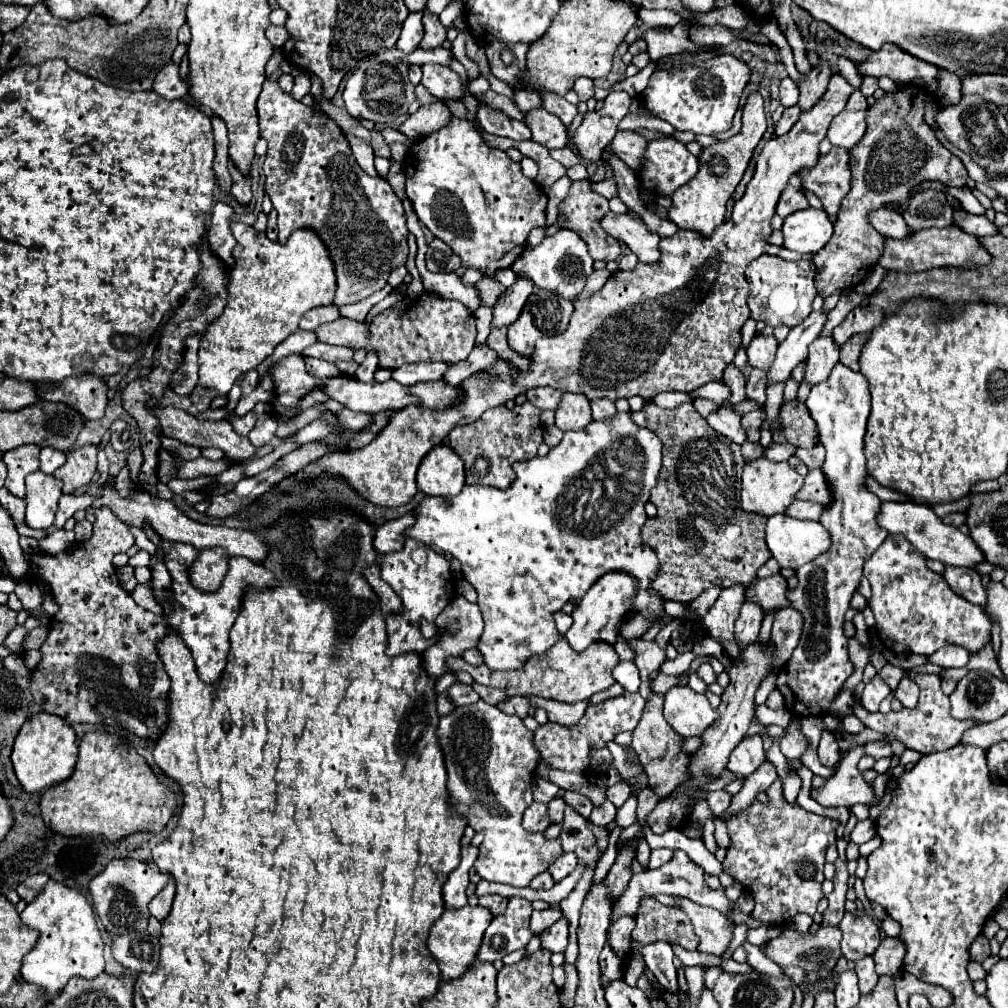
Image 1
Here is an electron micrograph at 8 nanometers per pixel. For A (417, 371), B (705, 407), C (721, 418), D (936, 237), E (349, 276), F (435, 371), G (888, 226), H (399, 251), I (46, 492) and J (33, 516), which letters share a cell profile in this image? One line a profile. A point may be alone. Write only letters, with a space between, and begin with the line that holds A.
A F
B
C
D
E H
G
I J

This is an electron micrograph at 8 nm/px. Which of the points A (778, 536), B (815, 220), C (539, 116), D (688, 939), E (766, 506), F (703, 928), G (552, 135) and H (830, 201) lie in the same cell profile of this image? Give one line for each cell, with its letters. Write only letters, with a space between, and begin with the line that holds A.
A
B
C G
D
E
F
H

